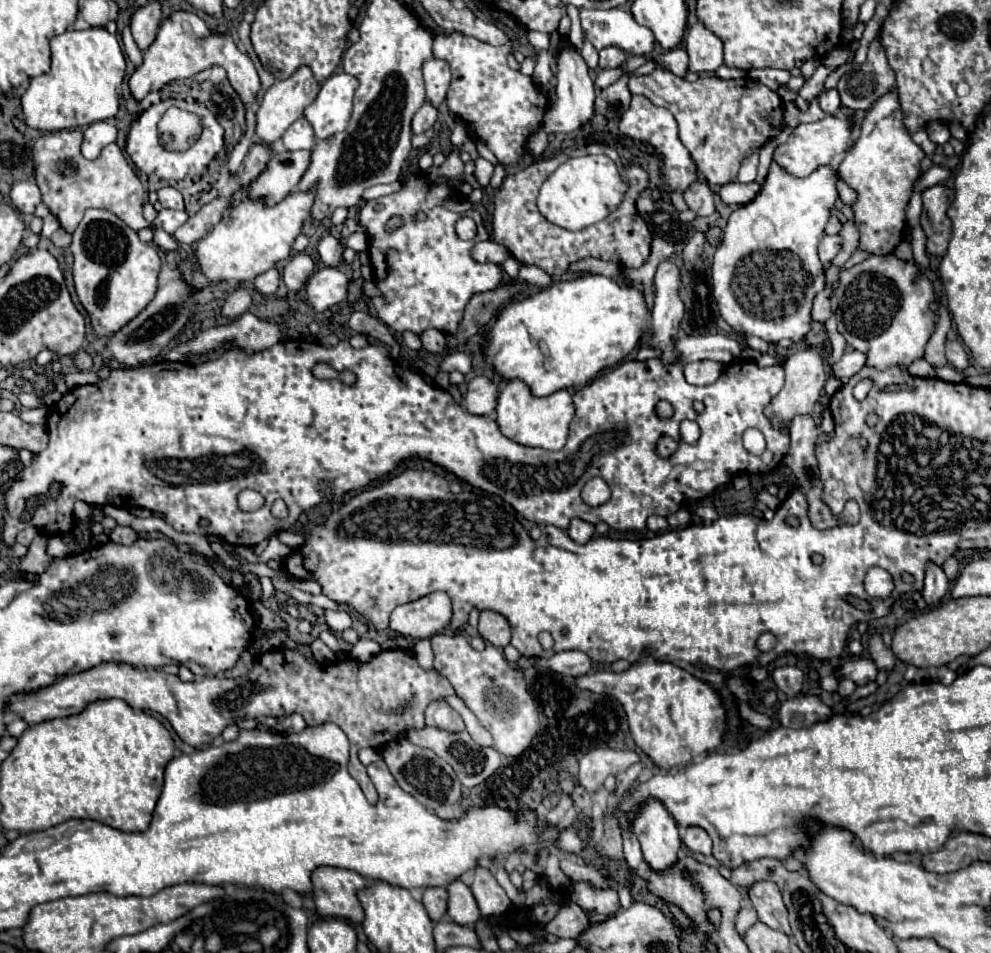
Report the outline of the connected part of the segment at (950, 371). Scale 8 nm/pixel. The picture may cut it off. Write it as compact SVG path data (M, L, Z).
M940 366L940 368L936 368L936 378L944 380L944 382L954 382L954 384L964 382L964 374L958 372L958 370L954 370L952 366Z

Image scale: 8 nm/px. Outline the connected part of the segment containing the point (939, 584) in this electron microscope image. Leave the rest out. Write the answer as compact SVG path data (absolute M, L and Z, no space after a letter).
M928 562L928 564L926 564L924 590L922 590L924 600L926 600L930 606L938 604L938 602L940 602L940 600L946 596L948 586L950 586L950 582L948 582L948 578L946 578L944 570L942 570L938 564Z

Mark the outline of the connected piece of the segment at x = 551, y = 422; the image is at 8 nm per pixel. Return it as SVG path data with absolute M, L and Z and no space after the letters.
M512 380L498 396L496 422L500 426L500 432L522 446L560 450L566 444L568 426L572 418L574 418L574 404L568 390L558 390L544 398L534 398L526 384L522 384L520 380Z

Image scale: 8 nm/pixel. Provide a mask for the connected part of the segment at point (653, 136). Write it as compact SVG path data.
M632 96L632 102L630 102L630 108L622 114L620 118L620 124L618 124L620 132L634 138L634 140L642 140L646 144L650 144L654 150L656 150L656 156L662 158L662 168L660 168L660 174L662 174L662 182L666 186L670 186L672 190L676 192L686 192L694 182L698 182L698 170L696 170L696 164L690 156L690 152L686 150L686 146L680 142L680 136L678 136L678 124L674 120L674 116L666 110L666 108L660 108L660 106L654 106L646 96Z

